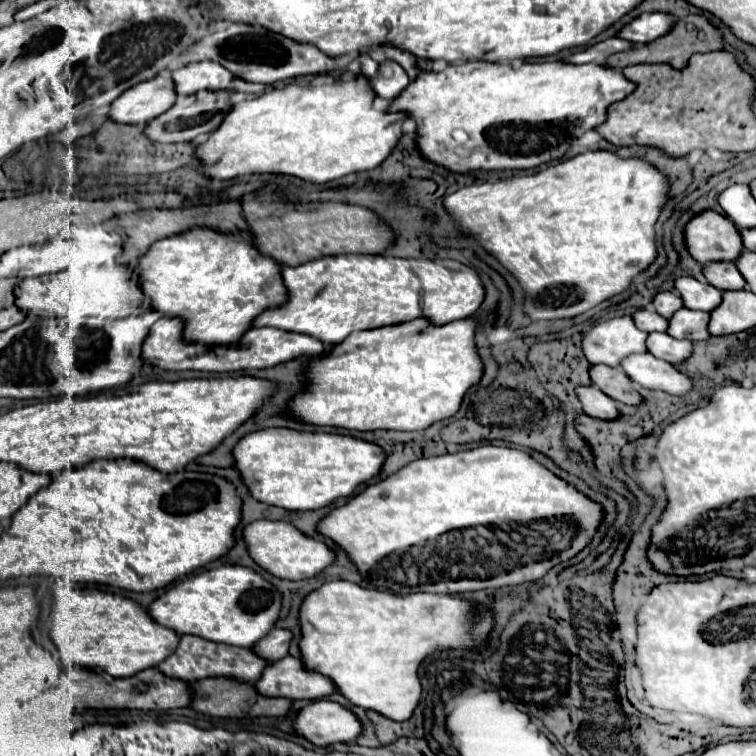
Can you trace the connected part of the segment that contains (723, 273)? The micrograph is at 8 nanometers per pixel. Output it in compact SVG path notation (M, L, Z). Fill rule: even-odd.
M712 262L704 268L706 280L720 290L744 290L746 282L734 262Z

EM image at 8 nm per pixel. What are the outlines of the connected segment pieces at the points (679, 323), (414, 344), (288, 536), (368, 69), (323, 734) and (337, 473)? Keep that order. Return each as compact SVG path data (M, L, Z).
M682 308L670 318L670 328L668 334L674 338L688 338L688 340L708 340L708 312L698 312L698 310L688 310Z
M416 318L412 322L402 322L396 326L380 326L376 330L364 330L364 332L354 332L350 338L346 338L342 344L338 344L328 356L310 362L308 366L308 394L298 394L292 402L290 402L290 412L294 418L308 422L308 424L316 424L316 426L340 426L340 428L348 428L348 430L378 430L378 428L386 428L386 430L424 430L430 424L438 422L438 420L446 420L450 416L454 416L460 410L460 404L464 400L464 394L476 386L484 374L484 364L482 358L478 354L476 348L476 328L478 328L480 320L478 318L464 318L464 320L456 320L444 326L432 326L428 322L428 318Z
M258 520L252 522L244 528L244 538L248 542L250 556L260 564L264 570L272 572L278 578L288 578L288 580L304 580L320 574L324 568L334 564L336 552L330 550L324 542L314 540L300 532L294 524L284 522L284 520Z
M360 54L358 56L358 60L360 60L360 66L362 66L362 74L370 74L370 78L374 80L376 76L378 76L378 62L374 60L374 58L370 58L370 54Z
M316 700L304 706L294 722L294 728L316 746L352 742L364 730L362 722L348 706L332 700Z
M266 428L246 434L234 448L236 468L240 470L248 490L260 502L282 506L286 510L318 510L330 506L338 498L348 498L354 490L380 474L386 462L386 452L374 442L366 442L354 436L328 434L328 432L304 432L292 428Z

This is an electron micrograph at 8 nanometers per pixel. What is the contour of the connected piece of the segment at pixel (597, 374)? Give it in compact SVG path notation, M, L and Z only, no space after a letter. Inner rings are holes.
M598 364L598 366L590 368L590 378L610 398L614 398L622 404L640 406L640 402L642 402L640 392L634 388L634 382L622 370Z

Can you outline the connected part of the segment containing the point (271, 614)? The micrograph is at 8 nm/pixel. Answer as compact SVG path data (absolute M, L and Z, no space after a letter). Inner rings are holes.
M228 564L212 570L198 572L170 586L150 606L150 616L176 630L178 634L196 634L212 642L232 646L254 646L264 638L280 618L282 592L272 586L258 570L240 564Z

